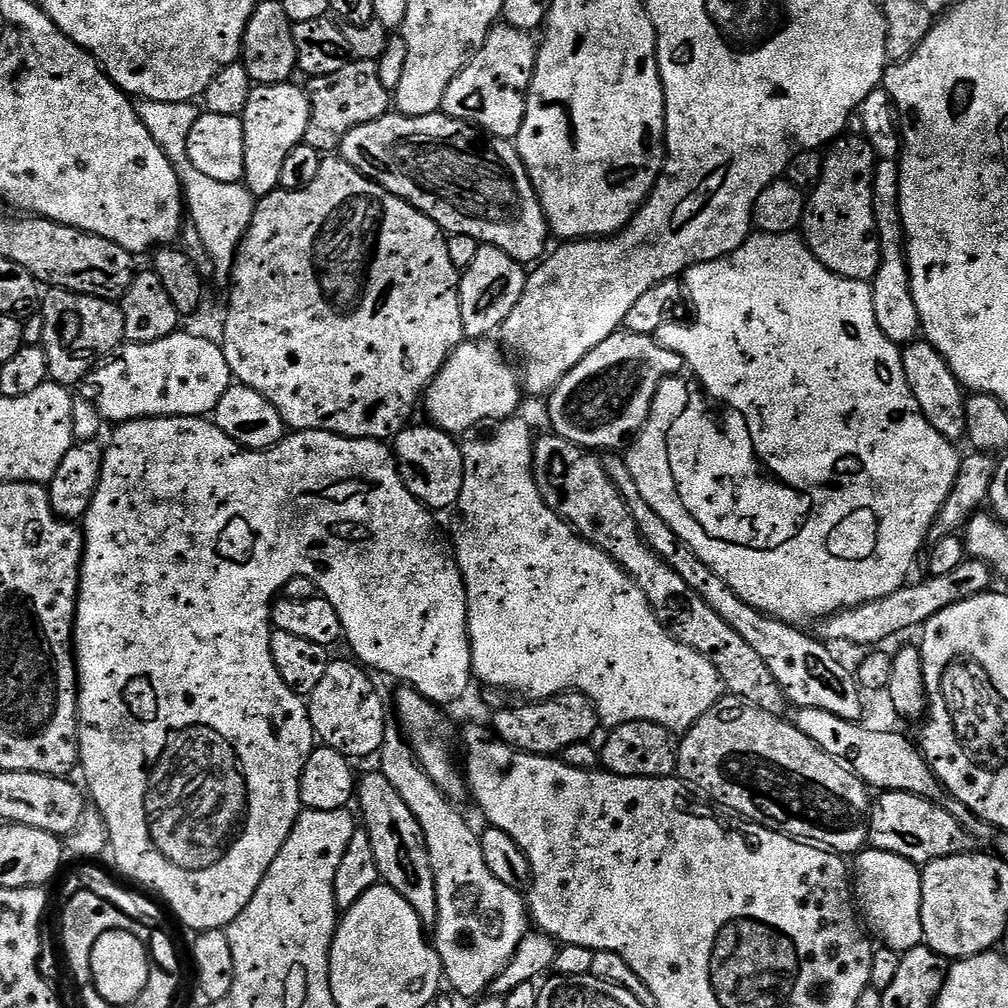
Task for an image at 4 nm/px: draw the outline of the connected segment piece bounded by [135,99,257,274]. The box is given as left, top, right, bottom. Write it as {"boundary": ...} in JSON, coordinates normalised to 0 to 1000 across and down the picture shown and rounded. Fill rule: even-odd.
{"boundary":[[[136,98],[134,104],[137,117],[143,122],[145,129],[149,129],[149,133],[160,147],[167,152],[168,159],[179,174],[186,211],[189,221],[193,222],[215,271],[229,271],[234,261],[234,252],[238,249],[250,222],[255,195],[251,194],[250,189],[241,182],[212,181],[212,177],[204,177],[204,173],[200,173],[200,169],[196,169],[188,161],[185,140],[192,121],[200,113],[197,106],[193,107],[193,102],[174,103]]]}

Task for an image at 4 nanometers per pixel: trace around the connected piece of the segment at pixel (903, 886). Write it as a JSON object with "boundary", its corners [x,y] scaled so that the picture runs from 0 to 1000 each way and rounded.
{"boundary":[[[866,841],[856,842],[848,853],[847,897],[855,913],[857,908],[856,916],[877,932],[876,939],[880,943],[896,946],[914,939],[913,865],[910,858],[891,847]]]}

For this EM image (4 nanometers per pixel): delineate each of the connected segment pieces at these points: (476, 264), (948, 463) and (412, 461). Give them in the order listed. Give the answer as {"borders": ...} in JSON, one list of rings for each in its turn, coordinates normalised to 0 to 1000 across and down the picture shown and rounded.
{"borders":[[[[477,242],[474,252],[470,252],[470,260],[459,267],[456,276],[456,303],[461,334],[465,337],[479,337],[495,330],[502,315],[506,315],[506,308],[514,304],[514,296],[518,296],[523,279],[521,263],[490,244]]],[[[751,229],[723,254],[684,266],[678,271],[677,286],[682,297],[683,294],[687,297],[690,314],[684,321],[658,321],[650,334],[658,345],[677,354],[678,368],[664,373],[653,383],[643,418],[621,448],[623,465],[629,470],[629,478],[633,478],[633,490],[649,502],[657,518],[661,518],[712,573],[735,589],[798,587],[799,609],[816,613],[836,603],[867,597],[896,583],[913,548],[913,539],[918,539],[921,525],[946,482],[954,452],[948,449],[949,441],[945,438],[931,431],[931,427],[919,419],[911,399],[907,399],[907,391],[895,367],[894,346],[875,331],[867,315],[864,281],[827,272],[808,256],[793,233]]],[[[403,423],[391,435],[391,451],[393,463],[397,465],[397,473],[401,481],[411,490],[411,494],[416,496],[422,504],[434,506],[433,504],[444,504],[455,497],[458,490],[458,478],[460,477],[460,450],[457,441],[451,440],[449,434],[432,423],[425,425],[409,425]]]]}

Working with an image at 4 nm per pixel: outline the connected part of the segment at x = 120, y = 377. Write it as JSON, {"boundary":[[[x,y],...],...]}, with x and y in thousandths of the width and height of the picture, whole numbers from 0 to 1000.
{"boundary":[[[177,327],[157,339],[144,341],[124,340],[106,359],[100,360],[90,370],[90,396],[104,418],[112,422],[124,421],[127,417],[145,417],[153,413],[200,413],[213,410],[220,391],[229,385],[232,374],[224,359],[224,351],[217,340],[193,333],[190,329]]]}

